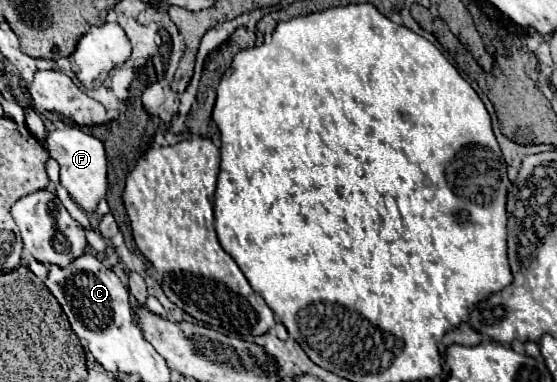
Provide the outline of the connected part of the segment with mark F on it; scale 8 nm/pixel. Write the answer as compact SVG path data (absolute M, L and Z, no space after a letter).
M64 127L54 129L46 137L46 147L50 159L54 159L60 165L60 185L70 193L70 197L84 209L94 211L98 201L108 191L108 179L106 179L106 155L104 145L94 135L84 133L80 127Z

